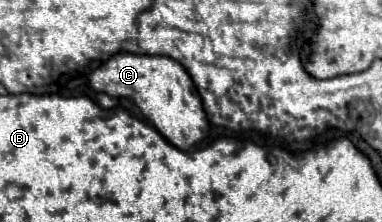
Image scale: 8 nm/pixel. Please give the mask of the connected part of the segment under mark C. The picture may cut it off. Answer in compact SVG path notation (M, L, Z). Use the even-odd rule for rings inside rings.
M118 53L92 75L88 75L87 81L94 91L108 93L110 97L132 99L142 115L158 129L158 133L162 133L174 147L182 151L196 147L210 137L210 121L200 95L186 69L170 57Z

